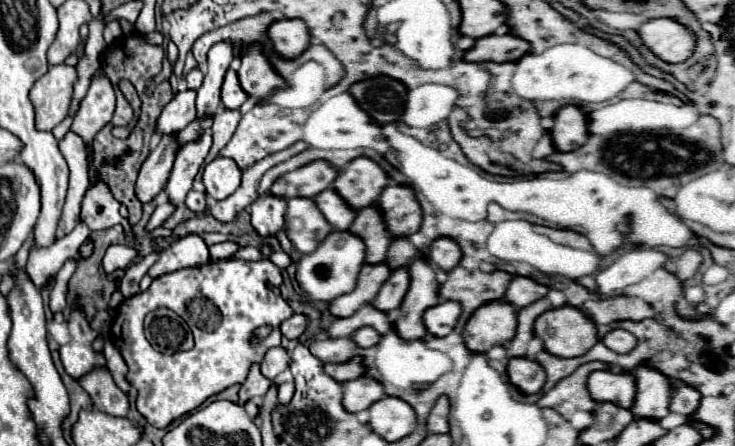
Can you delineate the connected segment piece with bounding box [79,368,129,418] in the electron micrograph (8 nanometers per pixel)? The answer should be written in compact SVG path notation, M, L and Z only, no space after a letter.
M97 368L85 374L79 382L83 390L91 396L95 410L111 414L111 416L127 418L127 412L129 412L127 394L115 386L107 368Z

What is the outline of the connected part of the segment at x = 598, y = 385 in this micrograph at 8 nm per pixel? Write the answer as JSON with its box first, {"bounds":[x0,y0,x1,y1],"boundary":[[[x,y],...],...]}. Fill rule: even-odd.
{"bounds":[589,370,635,408],"boundary":[[[599,370],[589,376],[589,394],[595,402],[611,402],[621,408],[631,408],[635,400],[635,380],[631,374],[615,374],[609,370]]]}

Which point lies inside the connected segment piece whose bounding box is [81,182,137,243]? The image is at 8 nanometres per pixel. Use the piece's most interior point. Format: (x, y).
(99, 210)

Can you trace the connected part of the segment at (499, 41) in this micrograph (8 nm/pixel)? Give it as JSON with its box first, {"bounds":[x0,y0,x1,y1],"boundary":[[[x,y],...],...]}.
{"bounds":[465,34,529,62],"boundary":[[[511,34],[477,38],[473,48],[465,50],[465,62],[517,62],[529,52],[529,44]]]}

